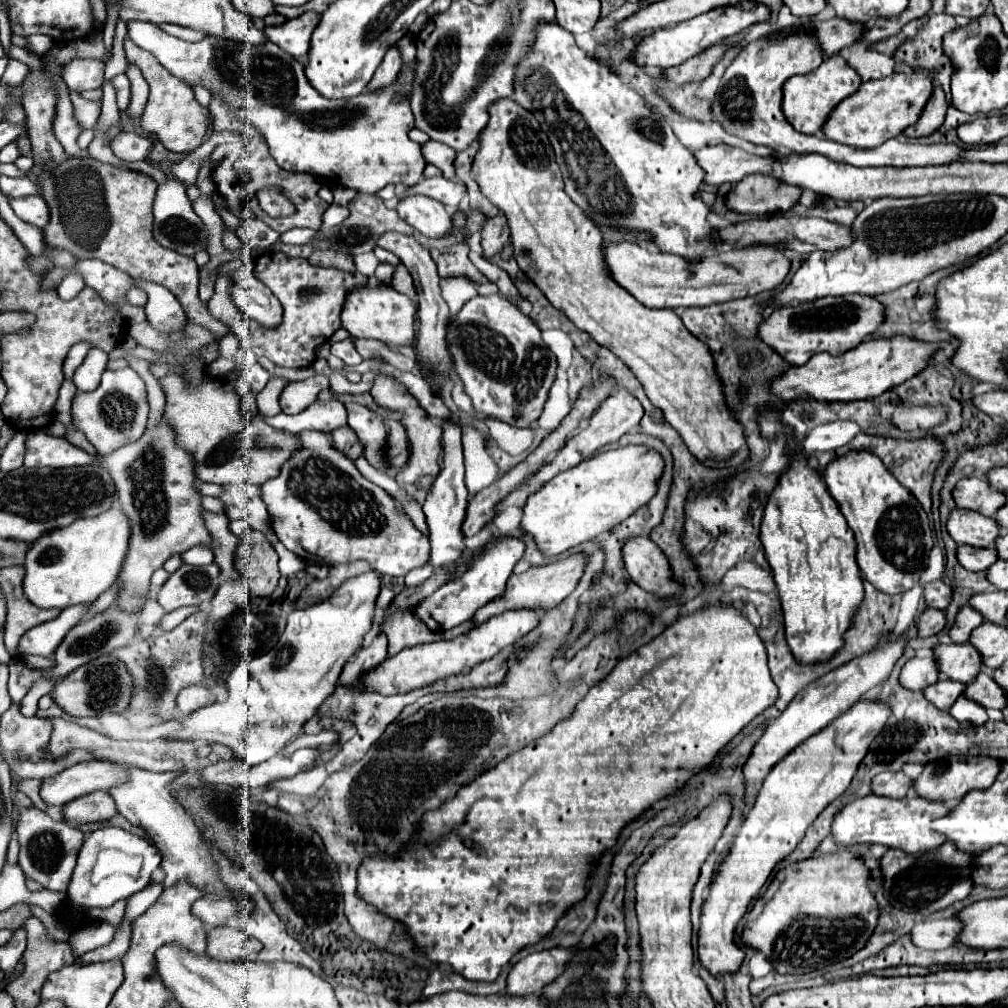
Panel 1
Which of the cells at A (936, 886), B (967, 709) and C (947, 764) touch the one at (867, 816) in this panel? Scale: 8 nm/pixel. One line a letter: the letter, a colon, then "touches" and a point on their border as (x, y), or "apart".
A: touches (916, 852)
B: apart
C: touches (932, 799)

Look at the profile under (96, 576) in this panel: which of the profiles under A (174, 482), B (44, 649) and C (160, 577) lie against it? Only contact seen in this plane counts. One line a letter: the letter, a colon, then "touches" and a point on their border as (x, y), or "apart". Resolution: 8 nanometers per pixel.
A: touches (129, 536)
B: touches (76, 604)
C: apart

